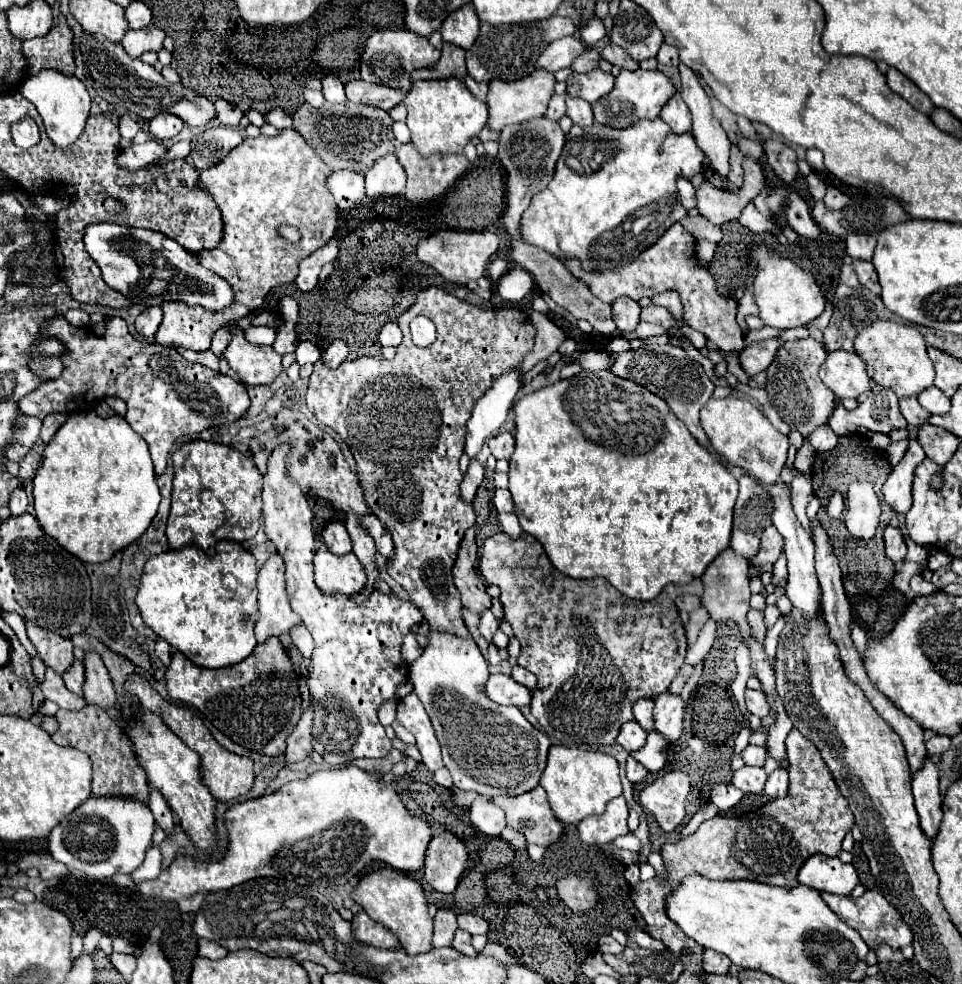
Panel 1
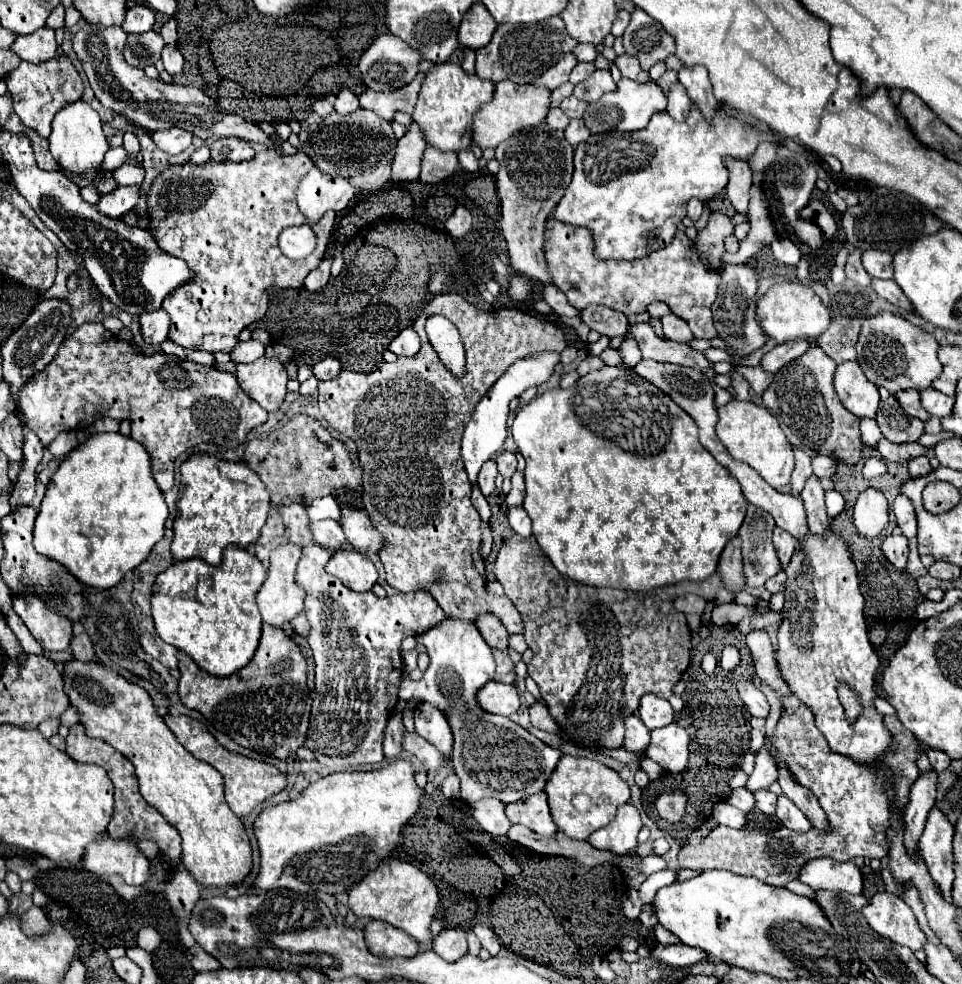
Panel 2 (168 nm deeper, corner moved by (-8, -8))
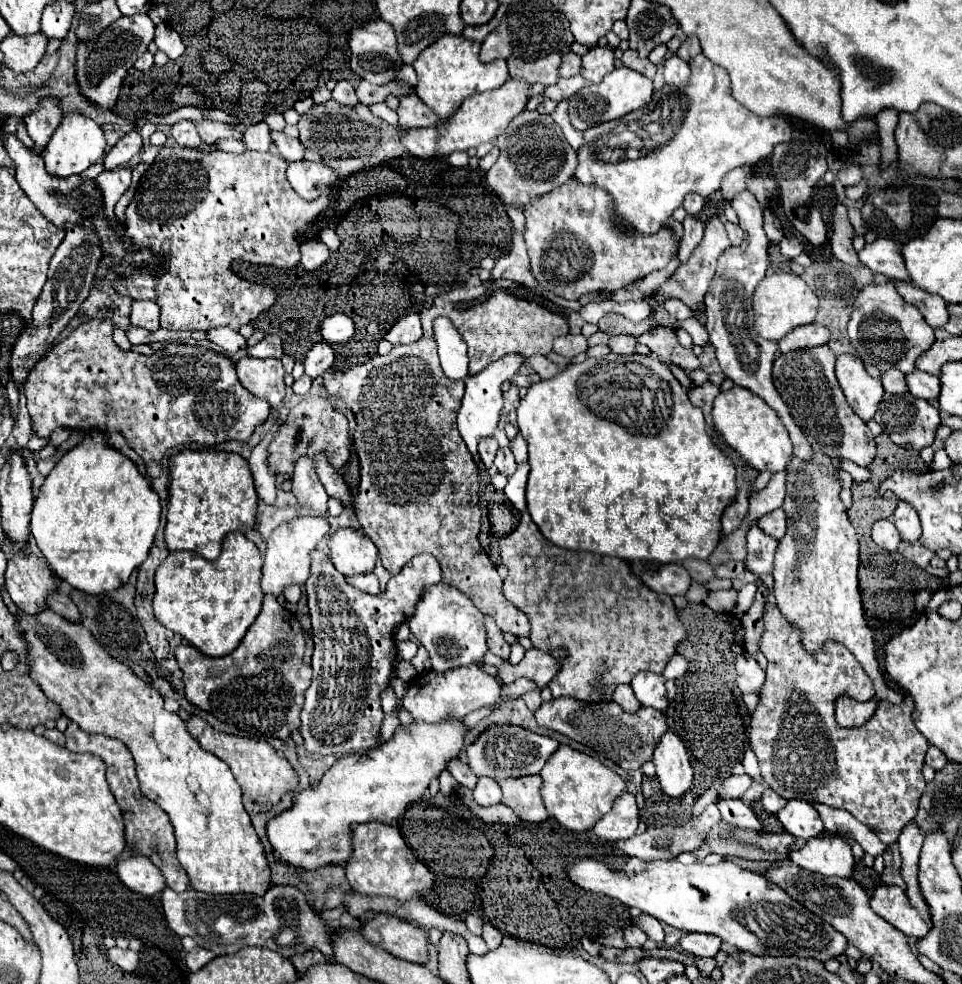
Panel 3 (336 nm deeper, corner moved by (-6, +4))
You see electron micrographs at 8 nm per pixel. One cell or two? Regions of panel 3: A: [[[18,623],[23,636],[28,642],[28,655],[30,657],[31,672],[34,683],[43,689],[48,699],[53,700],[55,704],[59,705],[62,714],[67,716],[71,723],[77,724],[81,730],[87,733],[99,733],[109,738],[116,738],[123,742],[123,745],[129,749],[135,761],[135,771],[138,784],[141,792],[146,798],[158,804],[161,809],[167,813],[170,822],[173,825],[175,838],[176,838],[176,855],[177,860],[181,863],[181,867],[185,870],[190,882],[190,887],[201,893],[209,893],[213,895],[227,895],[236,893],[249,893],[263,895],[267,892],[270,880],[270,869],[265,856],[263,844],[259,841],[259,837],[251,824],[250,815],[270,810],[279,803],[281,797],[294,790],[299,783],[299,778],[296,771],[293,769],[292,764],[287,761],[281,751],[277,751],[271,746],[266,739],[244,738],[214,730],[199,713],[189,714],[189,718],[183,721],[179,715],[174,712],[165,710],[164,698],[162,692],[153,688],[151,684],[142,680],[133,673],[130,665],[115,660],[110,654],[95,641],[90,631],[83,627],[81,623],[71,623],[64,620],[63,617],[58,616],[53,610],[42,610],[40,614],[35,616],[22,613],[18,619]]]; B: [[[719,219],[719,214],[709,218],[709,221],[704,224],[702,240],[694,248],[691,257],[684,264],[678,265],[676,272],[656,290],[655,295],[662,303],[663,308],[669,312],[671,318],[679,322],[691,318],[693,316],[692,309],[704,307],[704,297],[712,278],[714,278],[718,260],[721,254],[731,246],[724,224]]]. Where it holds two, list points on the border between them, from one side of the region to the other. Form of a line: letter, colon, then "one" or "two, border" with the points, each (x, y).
A: two, border (184, 721), (186, 731), (228, 766), (240, 788), (243, 807), (250, 814)
B: two, border (661, 302), (667, 297), (678, 297), (692, 308)

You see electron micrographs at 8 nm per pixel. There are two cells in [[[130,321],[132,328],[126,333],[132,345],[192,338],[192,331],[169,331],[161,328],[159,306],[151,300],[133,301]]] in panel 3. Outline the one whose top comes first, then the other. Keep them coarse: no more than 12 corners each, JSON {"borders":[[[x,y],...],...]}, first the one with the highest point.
{"borders":[[[151,300],[133,301],[132,327],[160,328],[160,309]],[[141,327],[128,330],[132,345],[192,338],[192,331],[149,331]]]}

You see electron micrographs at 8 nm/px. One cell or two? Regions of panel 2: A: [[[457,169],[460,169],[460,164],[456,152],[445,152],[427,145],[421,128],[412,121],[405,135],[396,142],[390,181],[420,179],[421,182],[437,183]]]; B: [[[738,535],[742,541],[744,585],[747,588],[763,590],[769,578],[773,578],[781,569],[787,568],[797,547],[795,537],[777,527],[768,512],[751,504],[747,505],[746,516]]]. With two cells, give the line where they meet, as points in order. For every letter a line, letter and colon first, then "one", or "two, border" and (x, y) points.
A: two, border (428, 145), (420, 159), (419, 178)
B: two, border (775, 525), (771, 533), (771, 542), (782, 568)

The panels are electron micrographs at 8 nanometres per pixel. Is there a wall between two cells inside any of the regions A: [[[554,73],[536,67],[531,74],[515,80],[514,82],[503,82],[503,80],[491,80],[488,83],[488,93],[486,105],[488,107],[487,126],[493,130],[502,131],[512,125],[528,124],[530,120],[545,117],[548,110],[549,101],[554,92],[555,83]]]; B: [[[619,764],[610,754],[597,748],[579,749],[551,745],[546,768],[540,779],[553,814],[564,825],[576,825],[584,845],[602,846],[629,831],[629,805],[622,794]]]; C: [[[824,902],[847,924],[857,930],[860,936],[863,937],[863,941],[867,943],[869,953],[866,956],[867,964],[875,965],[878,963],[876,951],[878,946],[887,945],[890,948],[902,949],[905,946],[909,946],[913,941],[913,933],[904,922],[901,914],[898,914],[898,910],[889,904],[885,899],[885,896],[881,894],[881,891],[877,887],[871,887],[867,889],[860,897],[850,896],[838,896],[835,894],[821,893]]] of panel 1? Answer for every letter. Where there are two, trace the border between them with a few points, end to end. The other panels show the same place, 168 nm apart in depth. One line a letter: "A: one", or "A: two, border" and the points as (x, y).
A: one
B: two, border (620, 795), (614, 797), (600, 814), (587, 815), (576, 825)
C: one

